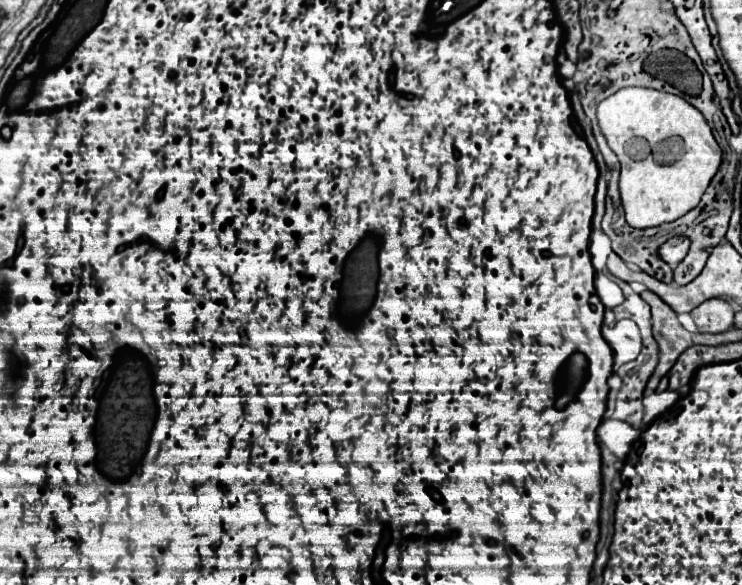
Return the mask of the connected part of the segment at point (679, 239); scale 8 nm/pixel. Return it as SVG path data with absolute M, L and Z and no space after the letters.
M674 236L670 238L662 248L660 248L660 256L670 264L670 266L678 266L684 256L690 250L690 238L686 236Z

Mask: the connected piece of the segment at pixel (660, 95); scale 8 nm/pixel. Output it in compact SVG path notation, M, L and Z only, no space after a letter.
M636 86L622 88L598 104L598 124L620 160L620 198L632 228L650 228L682 218L698 206L722 164L722 150L706 118L676 94Z

